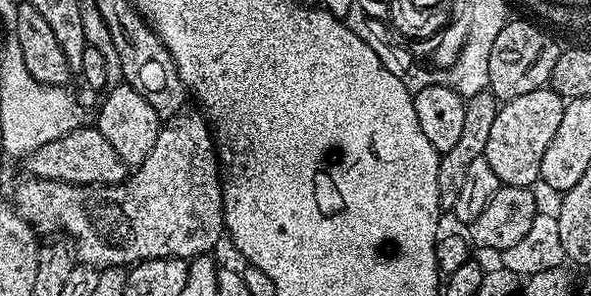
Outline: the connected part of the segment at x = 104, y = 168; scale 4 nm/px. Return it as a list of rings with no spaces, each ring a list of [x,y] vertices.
[[[92,124],[79,126],[50,144],[42,144],[42,148],[28,155],[26,165],[37,178],[47,178],[49,182],[72,182],[76,186],[117,186],[130,173],[129,167],[114,152],[110,140],[106,140],[106,136],[102,136]]]

